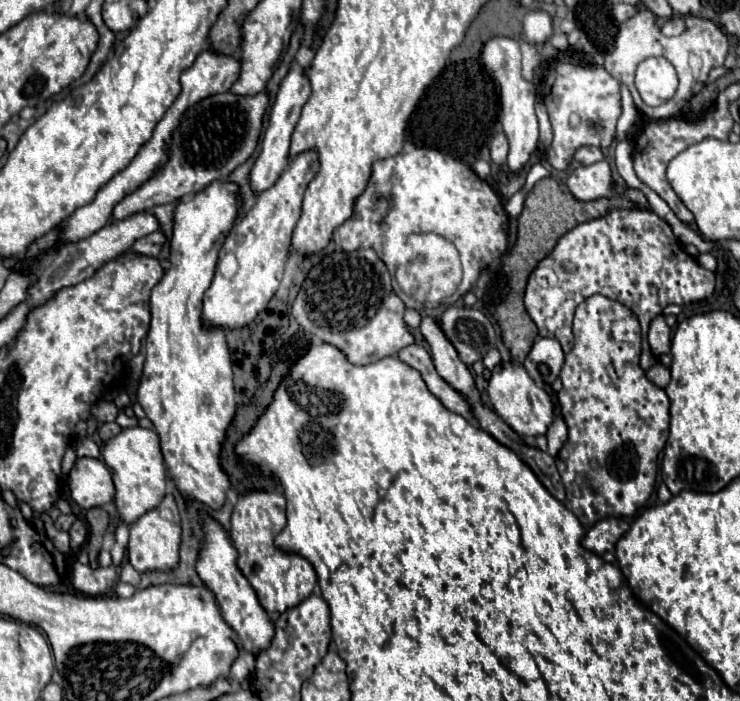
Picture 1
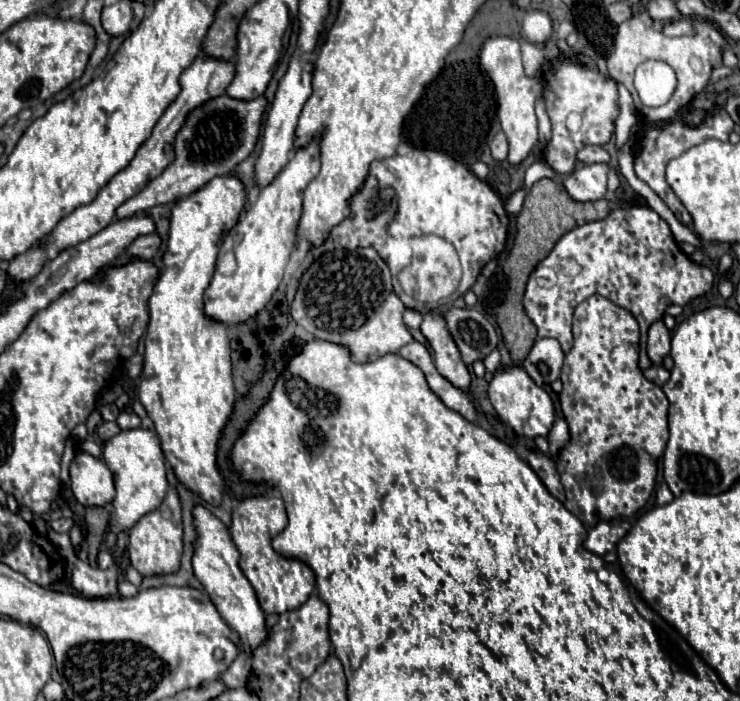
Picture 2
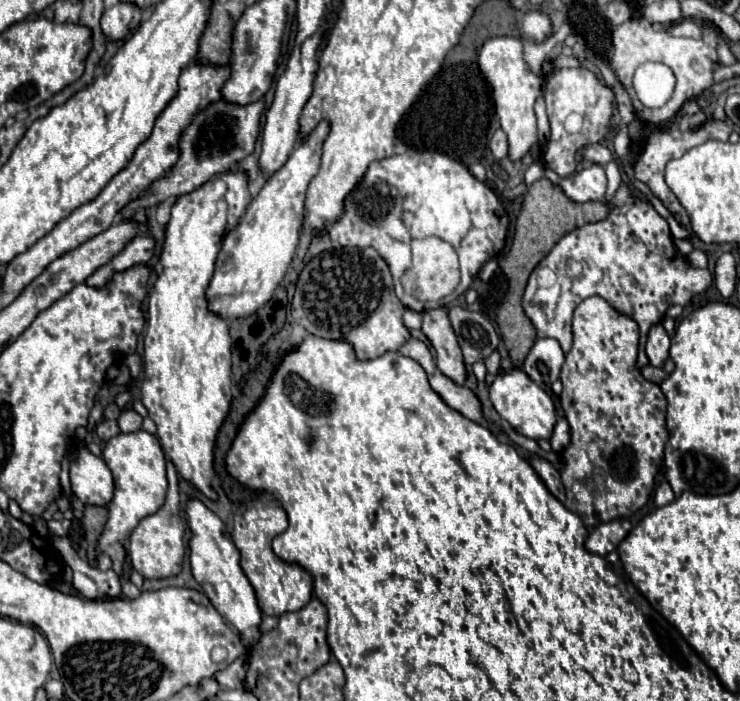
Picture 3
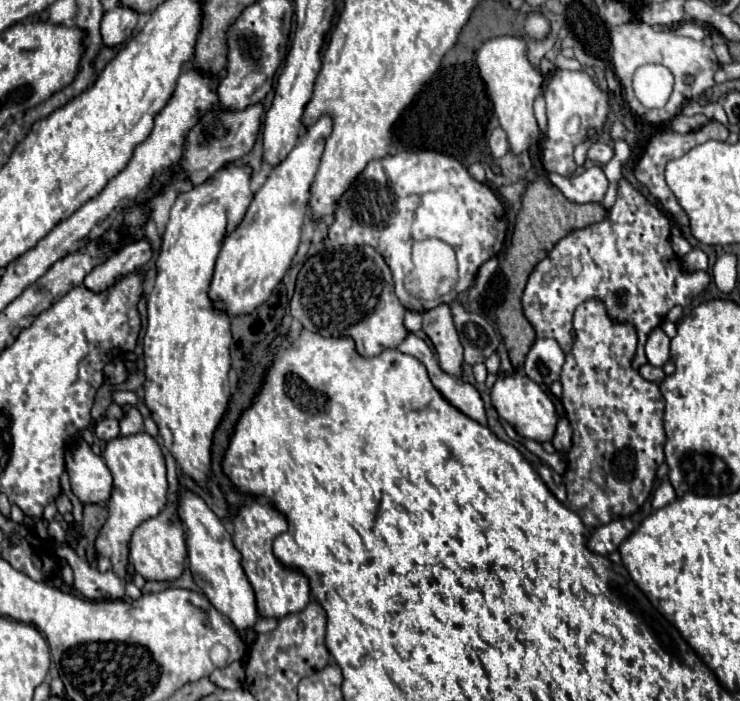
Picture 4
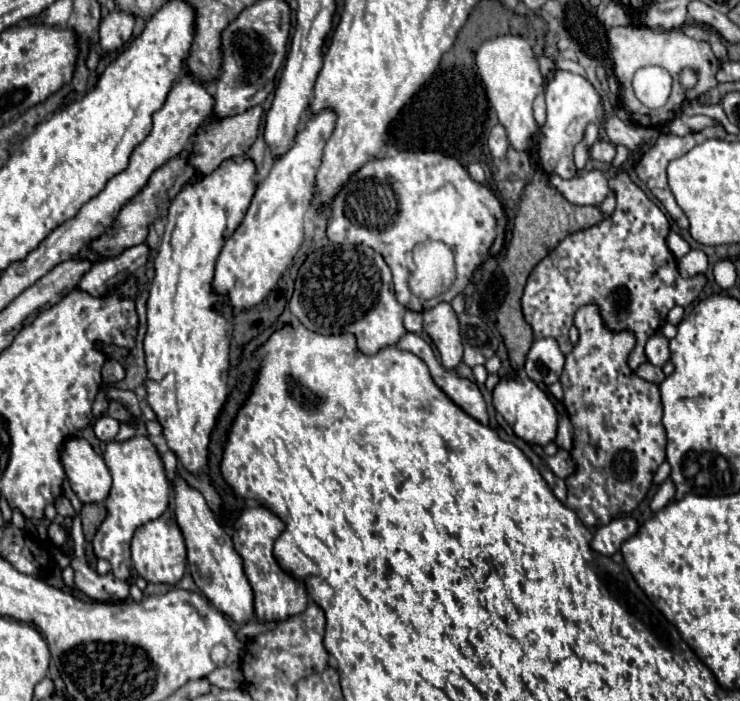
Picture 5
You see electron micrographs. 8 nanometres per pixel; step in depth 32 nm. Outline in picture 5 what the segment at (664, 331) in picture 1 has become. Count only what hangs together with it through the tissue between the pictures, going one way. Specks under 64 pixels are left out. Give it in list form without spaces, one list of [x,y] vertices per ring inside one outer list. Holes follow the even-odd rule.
[[[658,330],[646,344],[646,356],[648,362],[654,366],[662,366],[670,360],[670,348],[668,348],[668,338]]]

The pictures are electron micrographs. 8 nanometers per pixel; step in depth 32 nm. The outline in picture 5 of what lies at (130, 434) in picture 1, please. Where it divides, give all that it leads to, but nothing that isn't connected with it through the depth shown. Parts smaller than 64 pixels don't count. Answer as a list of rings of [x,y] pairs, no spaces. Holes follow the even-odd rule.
[[[136,434],[124,442],[112,440],[106,446],[104,462],[112,474],[112,490],[106,500],[108,516],[94,538],[94,552],[112,564],[112,574],[118,580],[130,576],[130,540],[138,526],[158,518],[170,506],[170,486],[158,448],[144,434]]]

